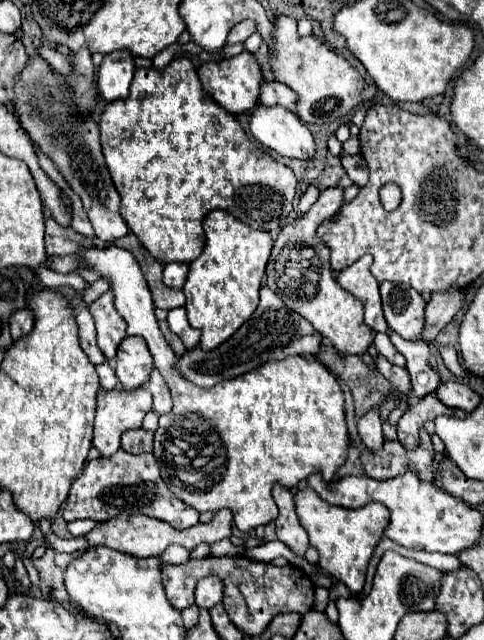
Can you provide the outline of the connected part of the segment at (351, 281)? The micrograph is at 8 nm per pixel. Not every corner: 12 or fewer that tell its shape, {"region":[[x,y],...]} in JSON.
{"region":[[366,254],[342,270],[336,282],[360,298],[364,322],[388,332],[378,280]]}

